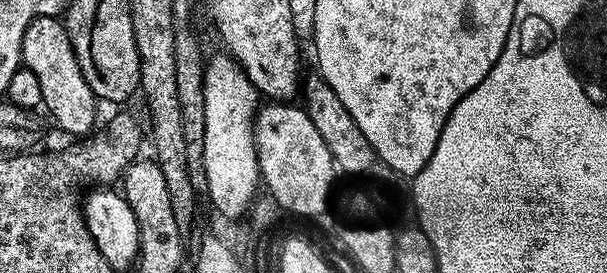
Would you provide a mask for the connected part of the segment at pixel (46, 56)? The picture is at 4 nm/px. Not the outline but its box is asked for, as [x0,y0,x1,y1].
[21,17,98,138]

